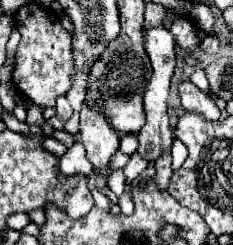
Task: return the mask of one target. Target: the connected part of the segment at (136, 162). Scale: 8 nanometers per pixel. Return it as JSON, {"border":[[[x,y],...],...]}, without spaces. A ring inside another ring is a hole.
{"border":[[[135,152],[135,154],[131,154],[131,160],[129,160],[129,162],[127,162],[127,166],[125,166],[127,182],[131,184],[131,182],[135,180],[135,176],[139,176],[147,166],[149,166],[149,162],[147,162],[145,158],[141,158],[137,152]]]}

